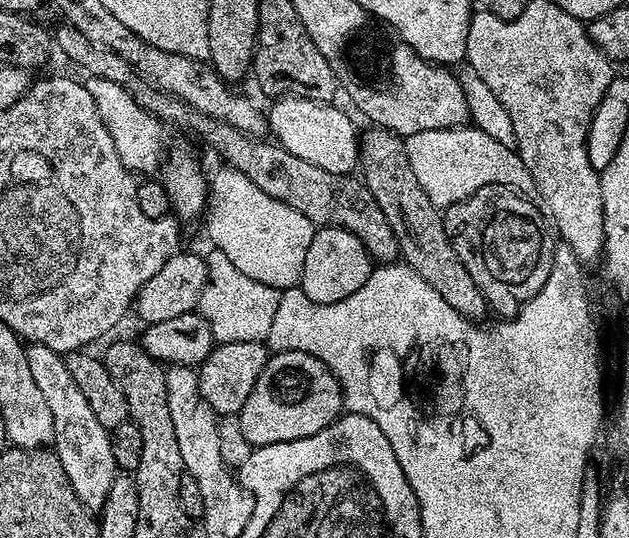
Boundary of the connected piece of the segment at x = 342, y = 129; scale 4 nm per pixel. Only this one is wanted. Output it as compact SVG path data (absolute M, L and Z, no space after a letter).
M279 96L271 106L271 130L275 133L274 141L293 156L305 160L308 164L323 168L327 173L351 174L356 169L359 160L358 135L355 136L355 122L343 110L338 110L335 104L314 102L311 98L294 96Z

